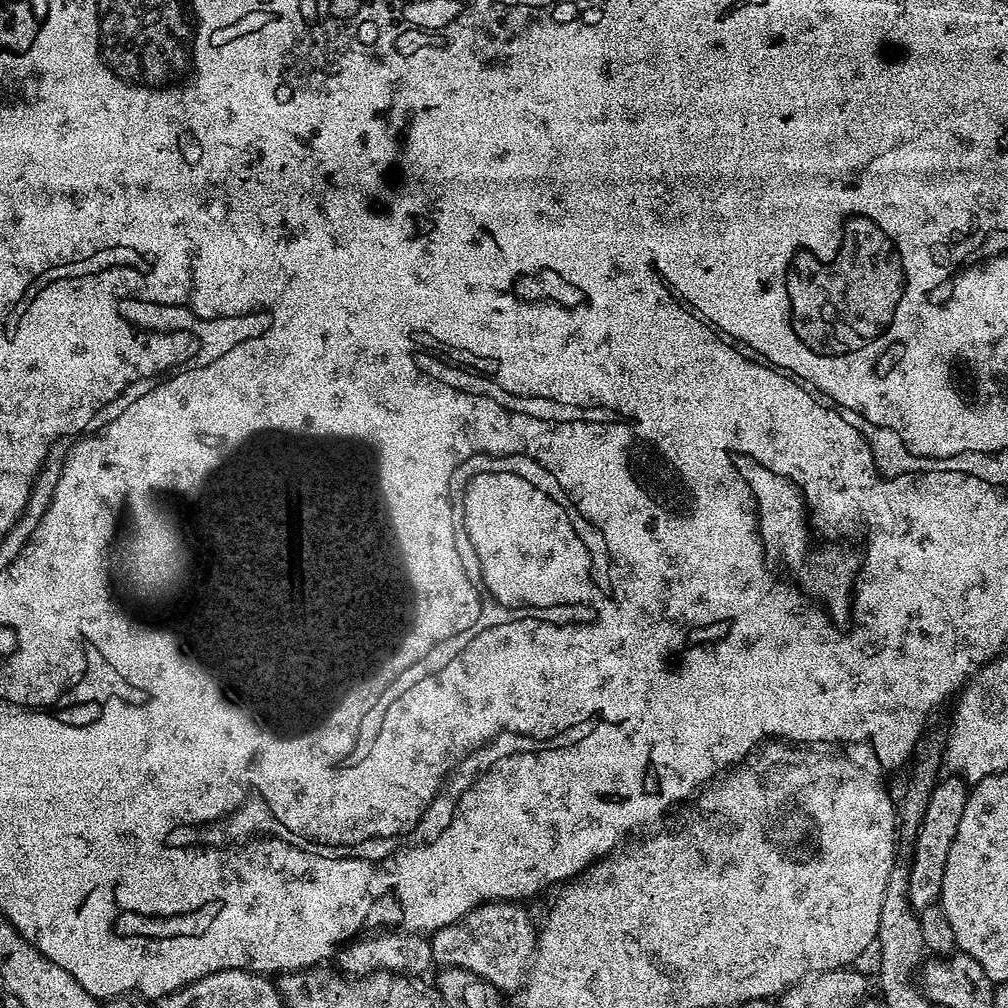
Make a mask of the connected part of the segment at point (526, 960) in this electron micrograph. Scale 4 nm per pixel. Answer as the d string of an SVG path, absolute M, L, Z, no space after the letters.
M493 900L491 904L479 904L474 910L467 912L458 922L450 926L442 926L431 933L432 958L437 965L450 968L461 968L473 972L478 978L490 982L504 994L512 994L523 985L532 957L536 954L537 925L532 925L523 903L511 900Z

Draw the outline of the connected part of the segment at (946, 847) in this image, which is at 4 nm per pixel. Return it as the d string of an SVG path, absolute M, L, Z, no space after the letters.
M955 774L949 775L947 778L941 779L937 783L936 789L930 794L930 802L926 806L926 818L922 818L922 826L918 830L916 840L910 845L912 860L910 859L908 864L908 897L912 907L917 910L935 904L940 899L942 874L946 874L946 858L950 854L950 845L954 843L954 834L958 834L958 822L962 822L962 810L966 810L969 785Z

